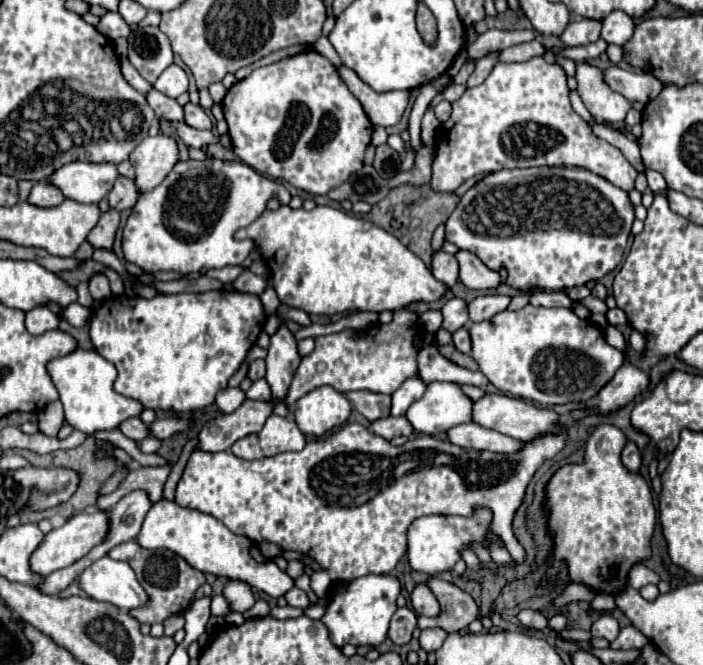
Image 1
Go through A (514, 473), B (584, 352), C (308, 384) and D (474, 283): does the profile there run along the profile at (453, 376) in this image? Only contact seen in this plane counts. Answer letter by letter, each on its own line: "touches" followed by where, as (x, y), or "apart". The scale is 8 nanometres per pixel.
A: apart
B: touches (484, 376)
C: touches (417, 363)
D: apart

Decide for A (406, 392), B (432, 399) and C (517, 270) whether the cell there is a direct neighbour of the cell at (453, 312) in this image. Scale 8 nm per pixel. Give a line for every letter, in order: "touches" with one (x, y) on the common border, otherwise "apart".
A: apart
B: apart
C: apart

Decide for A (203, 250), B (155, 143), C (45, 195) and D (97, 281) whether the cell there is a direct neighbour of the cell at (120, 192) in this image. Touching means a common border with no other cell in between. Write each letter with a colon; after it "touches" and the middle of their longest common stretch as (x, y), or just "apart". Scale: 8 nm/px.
A: touches (136, 201)
B: touches (136, 185)
C: apart
D: apart

